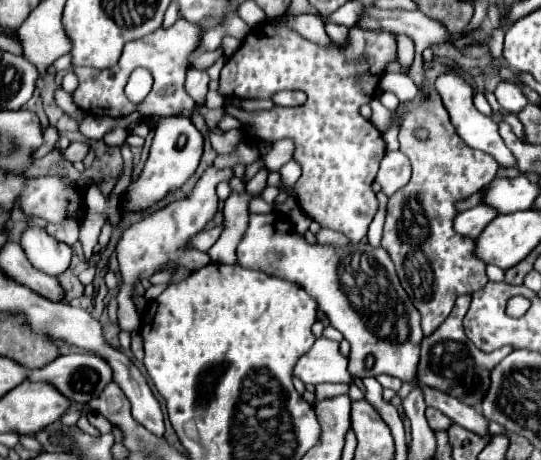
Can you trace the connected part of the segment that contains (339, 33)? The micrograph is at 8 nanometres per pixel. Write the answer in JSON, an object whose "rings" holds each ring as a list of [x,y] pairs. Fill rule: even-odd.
{"rings":[[[325,22],[325,32],[327,32],[327,36],[333,40],[333,42],[343,42],[345,38],[347,38],[347,32],[349,32],[349,28],[345,28],[345,26],[341,26],[341,24],[335,24],[335,22]]]}

